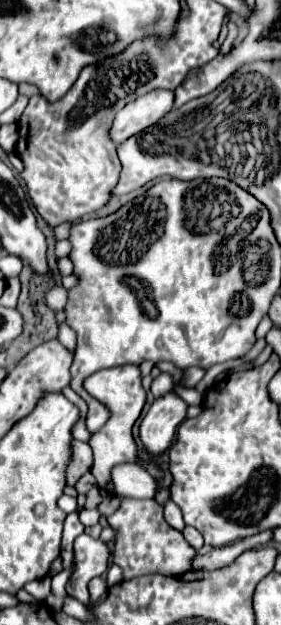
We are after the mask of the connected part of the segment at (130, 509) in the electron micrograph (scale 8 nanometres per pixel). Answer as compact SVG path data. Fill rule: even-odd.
M124 499L120 509L108 517L110 527L118 531L116 545L112 549L112 561L122 567L124 579L134 579L148 573L182 575L190 571L190 561L196 549L186 543L180 531L172 529L162 515L162 507L136 507L136 501Z

